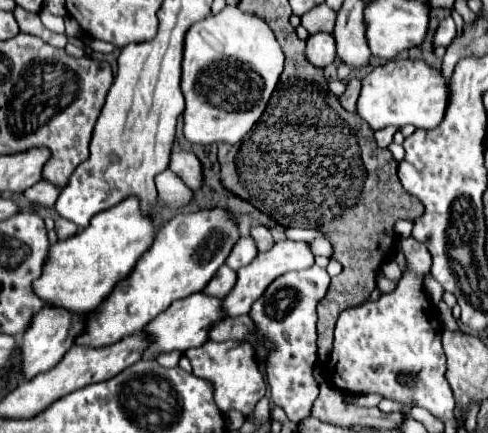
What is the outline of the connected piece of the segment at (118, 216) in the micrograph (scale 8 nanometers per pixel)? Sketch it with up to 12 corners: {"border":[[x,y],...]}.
{"border":[[139,199],[51,245],[33,291],[89,313],[133,273],[155,219]]}

